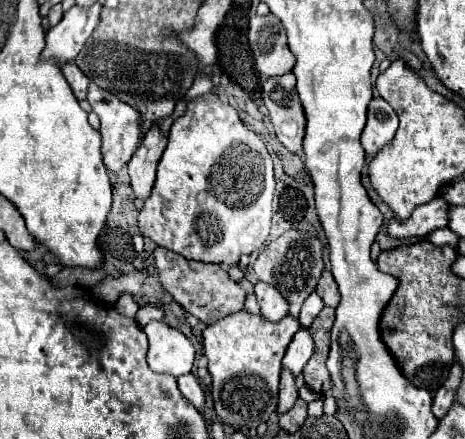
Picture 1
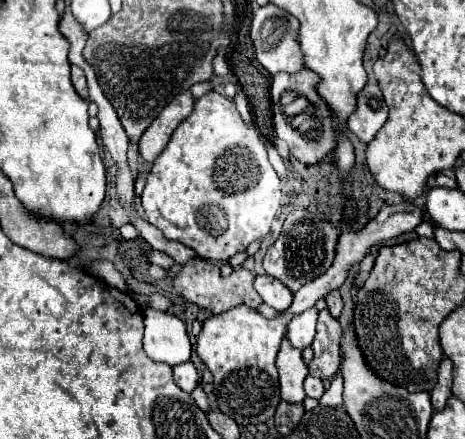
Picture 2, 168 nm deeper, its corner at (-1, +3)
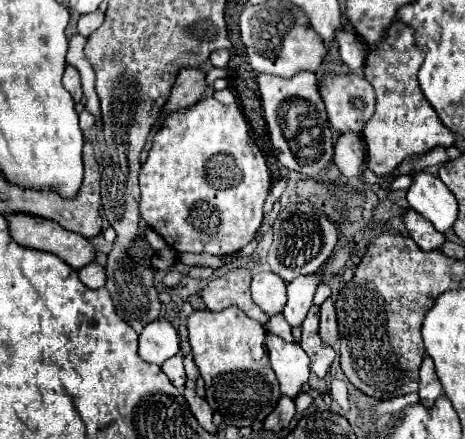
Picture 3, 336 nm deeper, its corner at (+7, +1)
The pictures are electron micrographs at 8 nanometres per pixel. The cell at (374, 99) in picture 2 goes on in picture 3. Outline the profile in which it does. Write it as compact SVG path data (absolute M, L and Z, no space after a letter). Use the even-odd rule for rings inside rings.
M330 75L320 83L328 121L338 133L362 133L374 115L374 89L358 75Z

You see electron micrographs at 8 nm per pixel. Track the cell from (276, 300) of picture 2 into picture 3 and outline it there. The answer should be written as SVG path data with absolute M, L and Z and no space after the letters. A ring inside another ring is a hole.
M258 273L252 277L252 297L262 311L276 315L286 303L286 283L276 273Z

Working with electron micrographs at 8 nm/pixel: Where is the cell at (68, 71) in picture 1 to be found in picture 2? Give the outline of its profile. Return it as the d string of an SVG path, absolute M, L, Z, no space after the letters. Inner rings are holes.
M72 65L72 85L76 89L76 93L82 97L82 99L88 99L88 87L86 87L86 77L84 77L84 71L76 65Z

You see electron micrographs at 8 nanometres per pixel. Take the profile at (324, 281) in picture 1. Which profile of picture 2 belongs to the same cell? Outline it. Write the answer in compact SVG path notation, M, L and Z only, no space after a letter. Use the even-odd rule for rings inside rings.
M332 291L326 295L326 303L328 303L328 309L330 309L330 315L334 319L340 317L340 311L342 311L342 297L338 291Z

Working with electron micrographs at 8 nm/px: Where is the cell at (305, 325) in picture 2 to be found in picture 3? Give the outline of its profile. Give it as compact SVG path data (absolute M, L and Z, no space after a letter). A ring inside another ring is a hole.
M308 275L304 279L294 279L288 283L288 303L284 305L282 315L290 323L290 327L302 327L302 321L312 307L314 291L320 285L318 275Z

